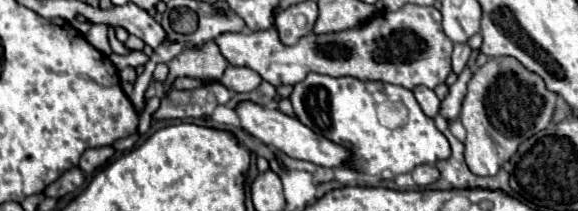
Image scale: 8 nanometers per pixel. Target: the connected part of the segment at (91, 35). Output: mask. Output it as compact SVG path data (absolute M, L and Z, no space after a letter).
M93 25L85 33L85 39L104 55L109 56L112 53L109 41L107 41L107 27L105 25Z

